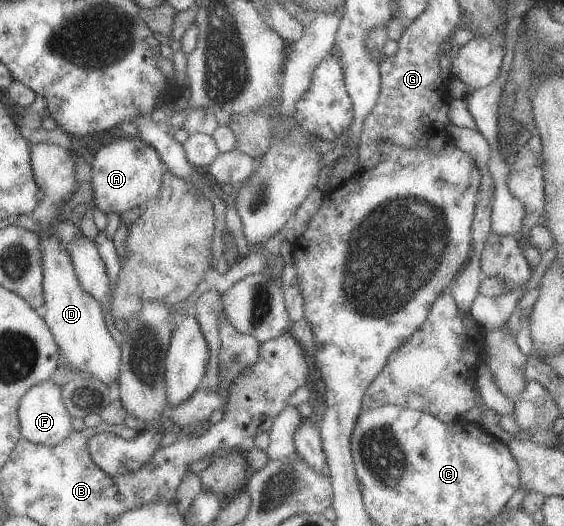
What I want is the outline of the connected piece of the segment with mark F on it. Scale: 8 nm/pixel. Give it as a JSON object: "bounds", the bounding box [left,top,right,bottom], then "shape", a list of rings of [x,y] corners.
{"bounds":[16,378,73,447],"shape":[[[50,378],[32,385],[24,393],[18,401],[16,416],[21,439],[42,447],[54,447],[54,445],[62,443],[66,437],[70,437],[70,431],[73,430],[71,418],[68,417],[66,409],[62,407],[60,387],[53,383]]]}

